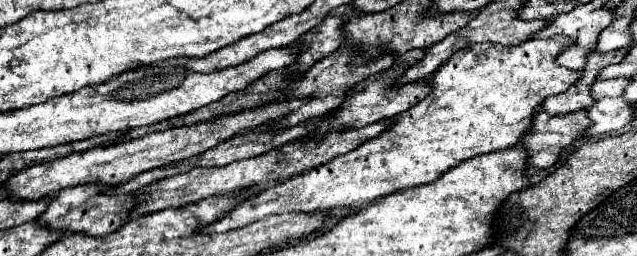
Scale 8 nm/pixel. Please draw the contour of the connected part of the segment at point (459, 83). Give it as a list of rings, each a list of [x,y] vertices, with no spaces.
[[[555,35],[549,39],[529,39],[511,47],[477,43],[457,51],[425,79],[431,93],[391,119],[391,127],[381,135],[317,169],[259,191],[201,231],[205,235],[225,233],[245,227],[255,219],[281,213],[313,213],[333,207],[361,209],[395,191],[431,183],[463,159],[515,145],[525,129],[529,129],[531,115],[539,109],[539,103],[577,81],[579,71],[567,71],[555,65],[555,55],[559,55],[567,43],[571,43],[571,39]]]

